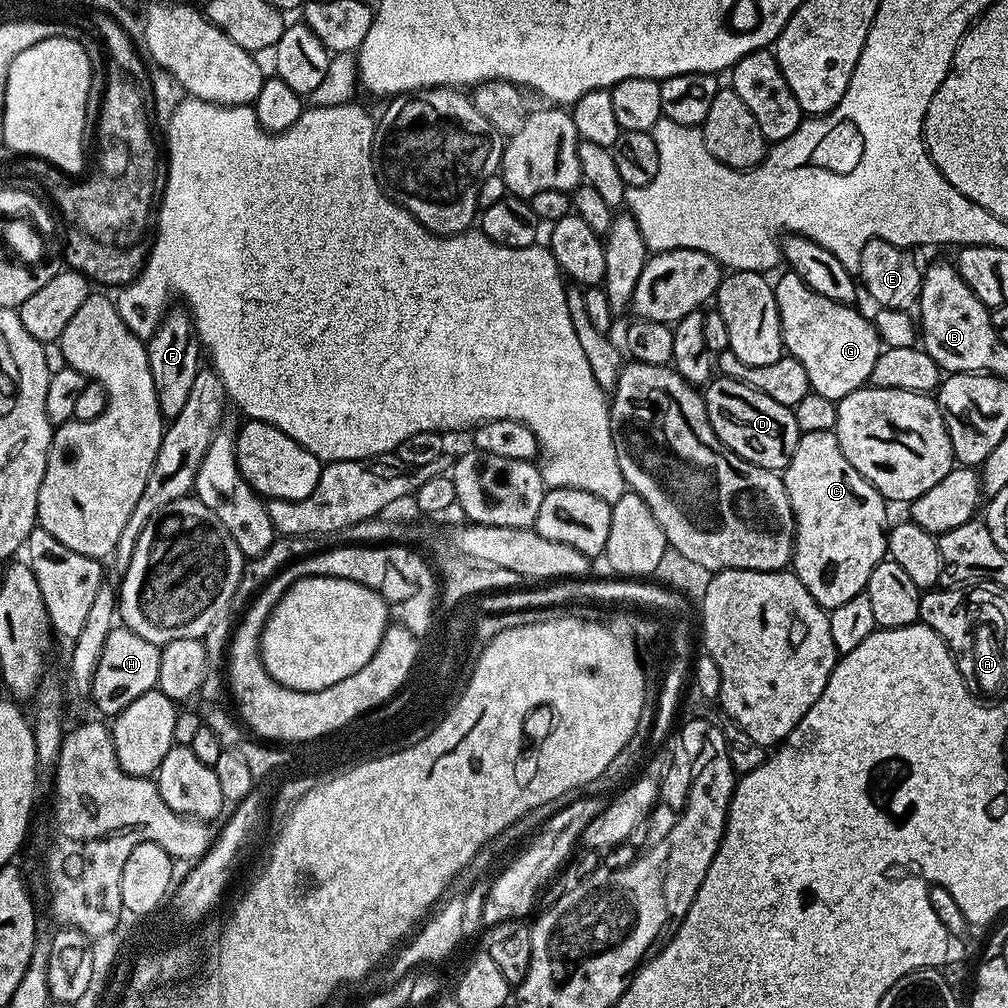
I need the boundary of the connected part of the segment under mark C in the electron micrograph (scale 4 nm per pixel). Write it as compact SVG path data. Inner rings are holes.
M814 430L803 433L782 475L796 519L796 546L792 549L791 571L796 573L802 586L810 590L814 602L818 602L821 608L831 610L842 606L842 602L850 602L850 598L865 591L870 574L885 559L888 551L886 529L890 524L889 505L877 488L865 476L858 474L850 462L846 462L846 454L842 454L842 446L838 446L835 431Z

